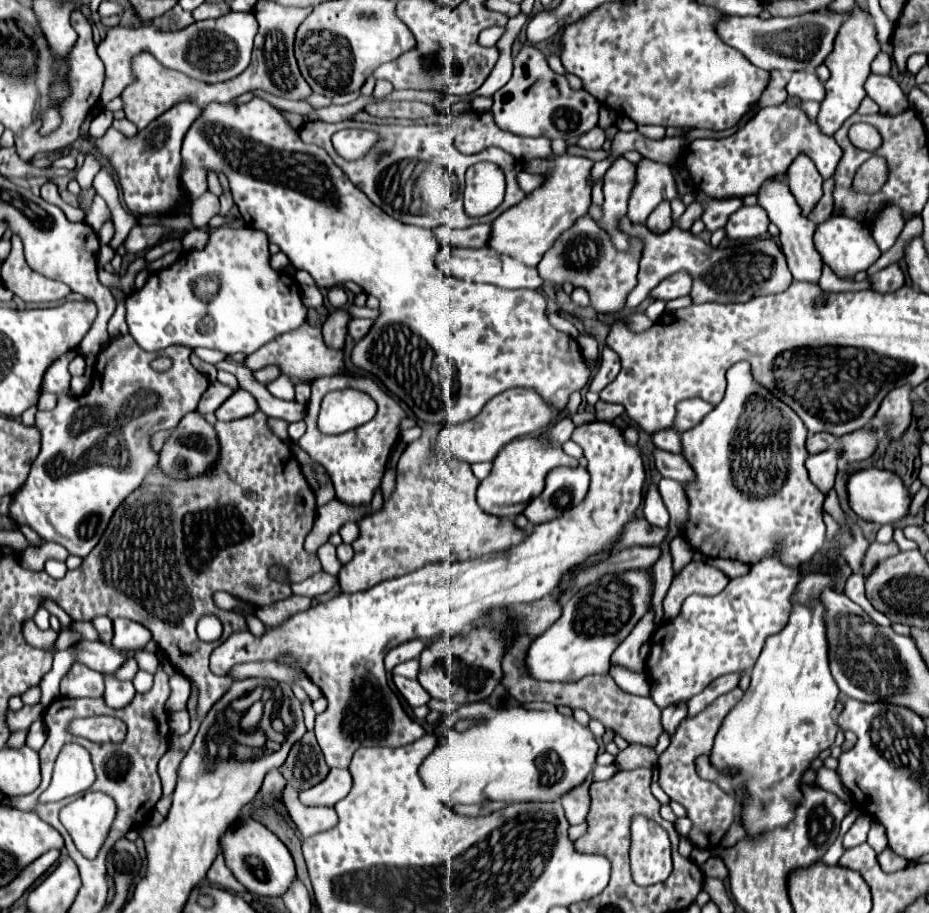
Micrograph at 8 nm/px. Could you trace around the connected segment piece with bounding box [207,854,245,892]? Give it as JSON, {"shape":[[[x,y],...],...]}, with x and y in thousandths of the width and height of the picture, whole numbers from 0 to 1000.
{"shape":[[[236,935],[234,942],[229,944],[229,949],[225,951],[223,964],[225,964],[227,968],[234,968],[234,970],[244,973],[244,975],[251,975],[251,977],[264,977],[264,970],[257,968],[255,962],[247,955],[247,951],[242,949],[242,942],[240,942],[238,935]]]}

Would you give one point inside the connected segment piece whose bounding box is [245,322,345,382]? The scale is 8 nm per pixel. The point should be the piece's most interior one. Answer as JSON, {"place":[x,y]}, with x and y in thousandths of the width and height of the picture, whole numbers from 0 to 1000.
{"place":[324,388]}

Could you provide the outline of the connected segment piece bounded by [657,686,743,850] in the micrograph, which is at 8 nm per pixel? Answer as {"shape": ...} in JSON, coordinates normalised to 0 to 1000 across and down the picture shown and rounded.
{"shape":[[[793,751],[791,756],[774,762],[767,771],[763,771],[748,786],[737,786],[733,791],[733,795],[729,797],[727,806],[722,808],[720,819],[709,828],[709,835],[707,835],[707,839],[709,839],[709,861],[716,865],[716,870],[722,876],[727,876],[733,883],[737,883],[740,896],[746,900],[744,911],[740,913],[740,920],[748,929],[767,931],[770,927],[774,927],[776,918],[780,916],[780,911],[785,909],[785,905],[791,898],[791,874],[787,870],[778,867],[772,859],[755,854],[750,850],[750,846],[748,846],[748,830],[752,826],[761,826],[763,828],[765,817],[767,817],[767,808],[770,808],[778,786],[793,771],[793,767],[798,767],[798,762],[800,762],[800,756]]]}

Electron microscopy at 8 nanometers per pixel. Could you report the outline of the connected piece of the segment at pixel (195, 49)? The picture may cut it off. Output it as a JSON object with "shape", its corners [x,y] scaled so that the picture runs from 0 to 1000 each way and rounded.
{"shape":[[[247,13],[231,22],[208,24],[206,28],[191,35],[171,35],[163,26],[152,31],[124,28],[115,35],[115,42],[104,53],[107,64],[113,70],[113,90],[111,90],[107,114],[113,116],[117,110],[128,105],[137,92],[141,92],[143,81],[139,74],[139,66],[145,61],[145,57],[152,55],[160,55],[178,74],[193,77],[212,88],[227,90],[227,92],[249,88],[268,72],[277,31],[279,26],[272,13]]]}

